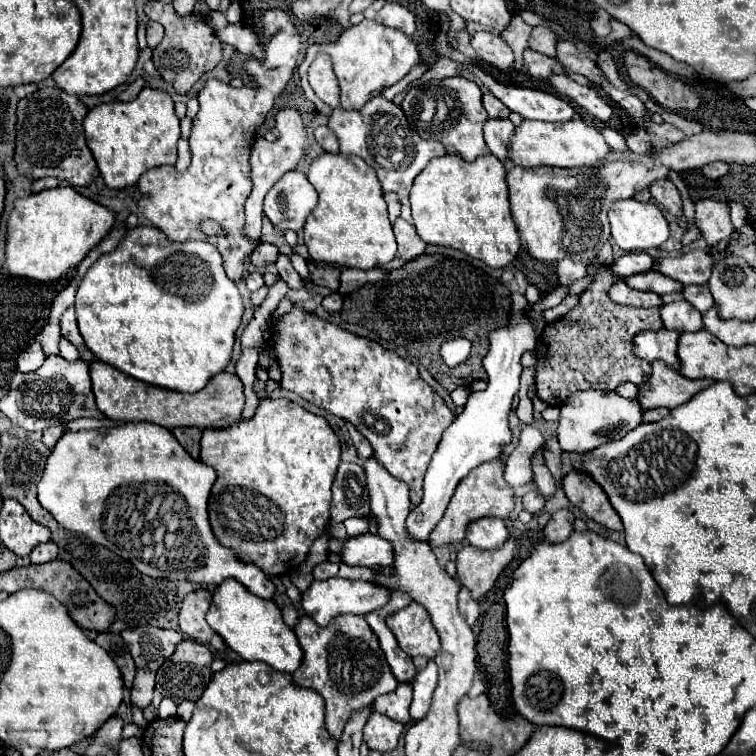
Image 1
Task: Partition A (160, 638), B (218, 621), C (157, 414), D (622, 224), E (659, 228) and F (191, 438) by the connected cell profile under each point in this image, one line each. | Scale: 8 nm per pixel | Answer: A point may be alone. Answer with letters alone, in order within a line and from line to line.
A
B
C
D E
F

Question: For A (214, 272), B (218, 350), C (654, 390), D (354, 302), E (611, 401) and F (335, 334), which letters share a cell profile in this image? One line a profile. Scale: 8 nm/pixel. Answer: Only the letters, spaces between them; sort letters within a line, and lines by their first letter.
A B
C
D
E
F

